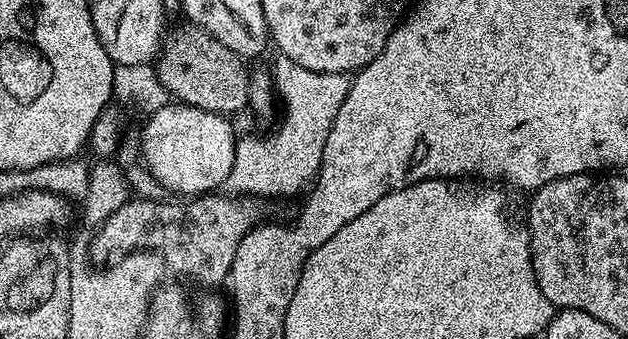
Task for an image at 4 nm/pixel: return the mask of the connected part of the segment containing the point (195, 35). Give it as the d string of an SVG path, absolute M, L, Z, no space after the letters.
M190 22L166 33L157 57L157 71L168 97L225 117L247 108L249 68L243 64L246 64L244 57L229 50L229 46L221 46L213 34Z

